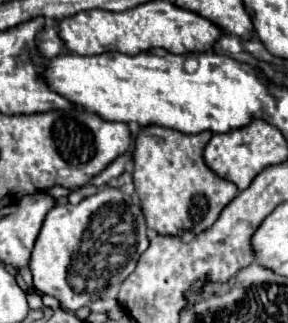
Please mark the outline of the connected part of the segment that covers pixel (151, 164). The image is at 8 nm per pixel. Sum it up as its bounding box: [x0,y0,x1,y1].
[134,125,238,235]

